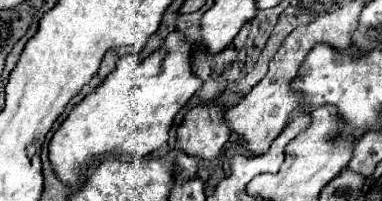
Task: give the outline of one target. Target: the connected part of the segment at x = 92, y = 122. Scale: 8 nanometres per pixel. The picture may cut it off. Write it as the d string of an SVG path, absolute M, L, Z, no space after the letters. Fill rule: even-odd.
M178 29L172 31L160 49L156 49L146 59L138 59L136 55L126 55L118 59L116 69L104 79L102 85L98 85L90 95L86 95L68 115L68 119L60 125L60 129L54 133L54 139L50 143L50 163L56 171L56 175L66 183L72 185L82 167L92 159L92 155L106 155L108 151L112 155L132 155L132 157L146 157L160 149L168 141L168 131L172 127L172 121L176 113L190 101L190 97L202 87L202 79L194 75L192 71L192 41L182 35Z

